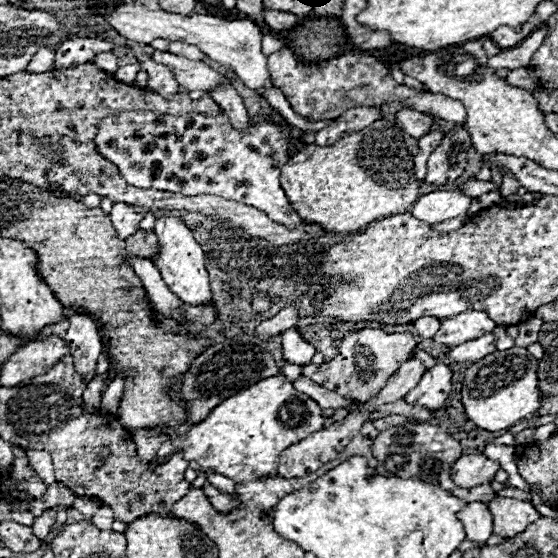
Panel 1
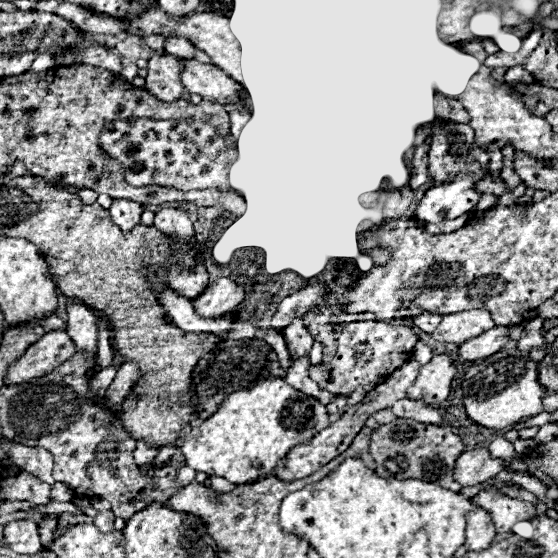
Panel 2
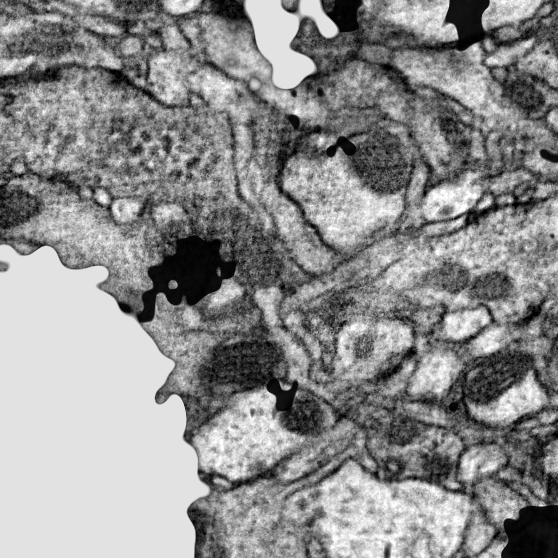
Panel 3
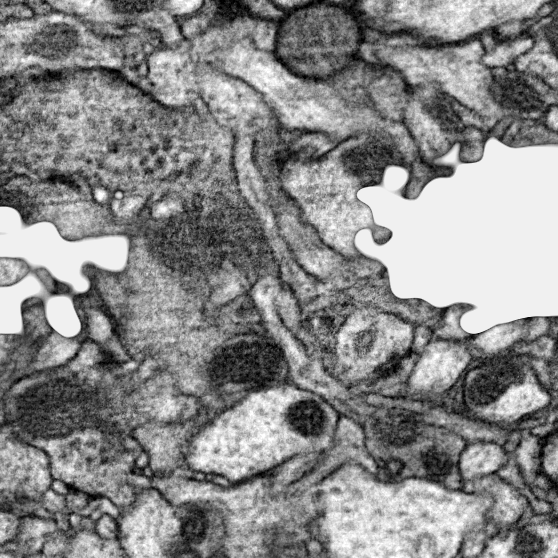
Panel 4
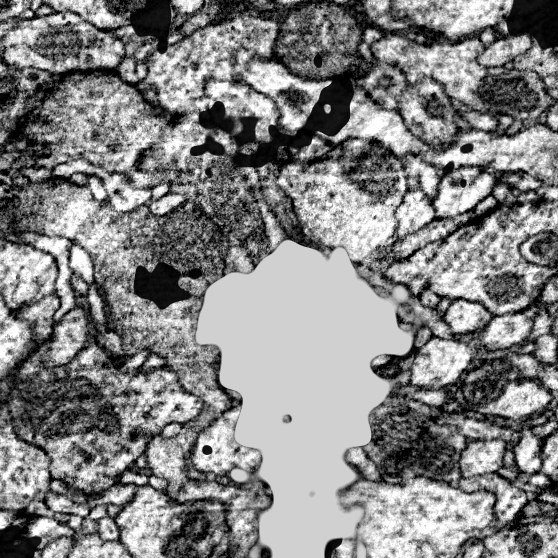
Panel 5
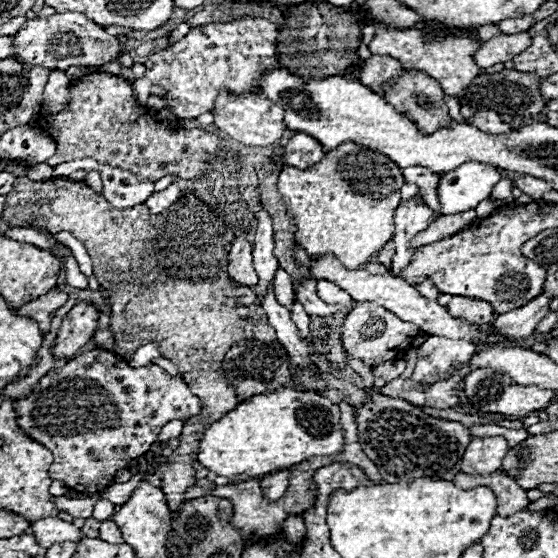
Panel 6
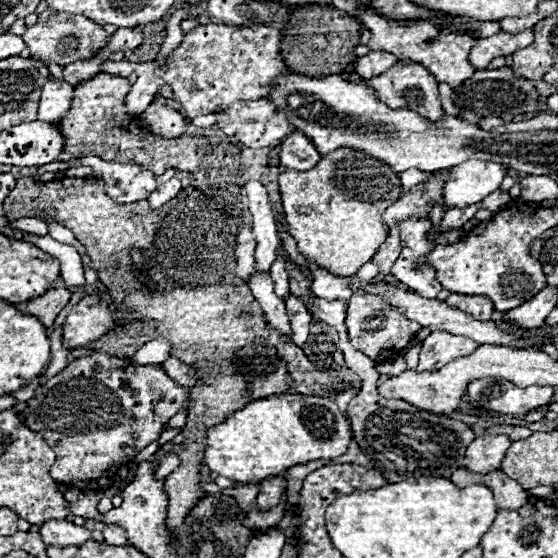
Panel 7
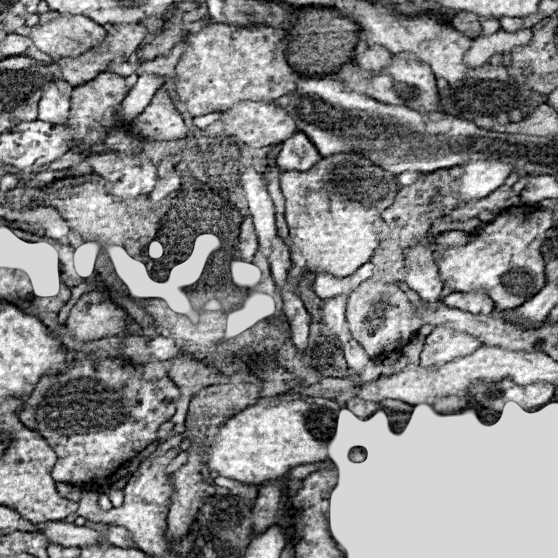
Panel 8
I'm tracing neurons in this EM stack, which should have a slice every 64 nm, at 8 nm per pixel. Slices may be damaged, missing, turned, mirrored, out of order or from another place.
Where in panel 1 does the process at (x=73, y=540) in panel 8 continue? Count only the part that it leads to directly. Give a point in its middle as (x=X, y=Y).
(x=19, y=539)

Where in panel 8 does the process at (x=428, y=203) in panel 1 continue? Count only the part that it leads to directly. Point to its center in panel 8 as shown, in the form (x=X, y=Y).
(x=479, y=179)

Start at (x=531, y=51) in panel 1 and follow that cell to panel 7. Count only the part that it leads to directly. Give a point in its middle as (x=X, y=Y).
(x=503, y=45)

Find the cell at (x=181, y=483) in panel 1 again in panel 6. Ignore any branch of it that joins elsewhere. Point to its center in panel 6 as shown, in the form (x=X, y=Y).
(x=97, y=415)

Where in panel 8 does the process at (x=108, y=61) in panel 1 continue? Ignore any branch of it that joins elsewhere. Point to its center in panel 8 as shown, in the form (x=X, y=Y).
(x=65, y=37)

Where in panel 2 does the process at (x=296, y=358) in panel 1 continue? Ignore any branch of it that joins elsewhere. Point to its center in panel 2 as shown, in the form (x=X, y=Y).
(x=299, y=341)

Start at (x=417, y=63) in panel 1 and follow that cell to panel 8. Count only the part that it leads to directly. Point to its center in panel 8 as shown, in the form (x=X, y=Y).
(x=443, y=48)

